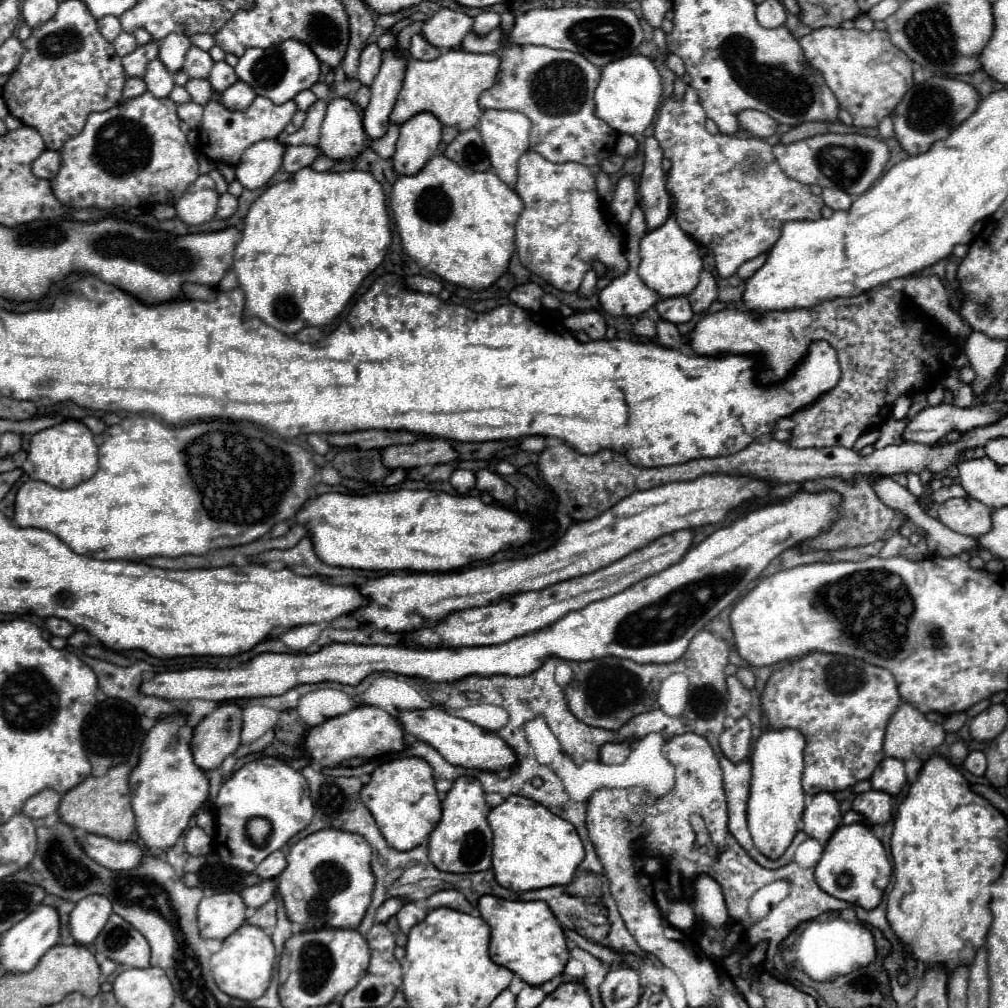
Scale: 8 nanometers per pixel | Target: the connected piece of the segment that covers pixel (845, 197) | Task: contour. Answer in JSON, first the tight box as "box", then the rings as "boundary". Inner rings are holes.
{"box":[823,189,853,211],"boundary":[[[823,189],[823,201],[827,207],[831,207],[833,211],[837,209],[849,209],[853,197],[849,193],[843,193],[843,189]]]}

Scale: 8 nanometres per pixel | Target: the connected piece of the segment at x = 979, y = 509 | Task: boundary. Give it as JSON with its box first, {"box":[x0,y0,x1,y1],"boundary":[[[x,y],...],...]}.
{"box":[939,497,991,537],"boundary":[[[971,497],[941,503],[939,519],[945,527],[971,537],[979,537],[991,529],[991,509]]]}

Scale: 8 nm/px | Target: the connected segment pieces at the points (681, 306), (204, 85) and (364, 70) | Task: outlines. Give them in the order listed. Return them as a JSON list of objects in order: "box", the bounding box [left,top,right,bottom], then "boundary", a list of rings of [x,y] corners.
[{"box":[655,295,693,323],"boundary":[[[685,295],[681,297],[669,297],[669,299],[661,299],[657,305],[655,305],[657,313],[671,321],[671,323],[687,323],[691,317],[693,317],[693,309],[691,309],[691,303]]]},{"box":[185,79,213,105],"boundary":[[[189,79],[185,89],[189,91],[191,99],[199,105],[207,105],[209,99],[211,99],[211,93],[213,93],[213,87],[207,79]]]},{"box":[357,43,383,85],"boundary":[[[371,43],[363,49],[361,53],[361,63],[359,63],[359,73],[357,73],[357,79],[363,83],[363,85],[371,85],[375,75],[379,73],[381,69],[381,63],[383,63],[383,55],[381,55],[381,49]]]}]

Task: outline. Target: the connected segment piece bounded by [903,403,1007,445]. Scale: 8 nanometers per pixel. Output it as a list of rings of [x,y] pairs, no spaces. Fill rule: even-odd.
[[[945,403],[935,407],[925,407],[907,423],[903,431],[903,441],[935,445],[951,429],[965,433],[975,427],[985,427],[989,423],[995,423],[997,417],[1005,411],[1007,411],[1007,405],[1003,403],[975,405],[967,409],[945,405]]]

